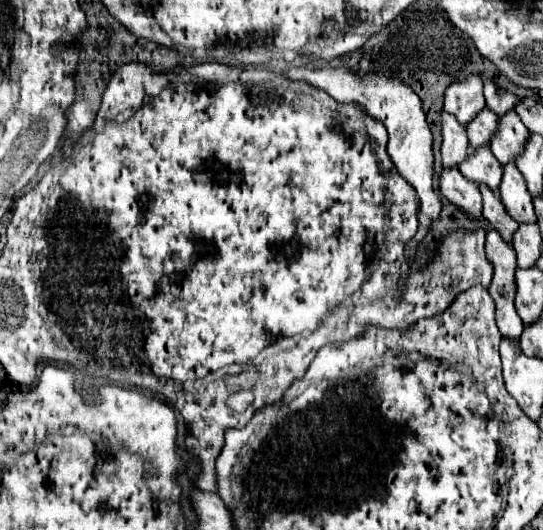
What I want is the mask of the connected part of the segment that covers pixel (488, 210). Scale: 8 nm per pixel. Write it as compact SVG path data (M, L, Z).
M479 186L479 188L483 194L483 216L485 216L485 220L489 222L491 228L495 228L501 234L501 238L507 244L511 244L511 238L517 232L519 224L507 214L507 210L503 210L501 198L493 190L487 190L487 186Z

